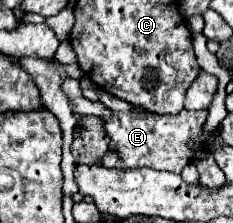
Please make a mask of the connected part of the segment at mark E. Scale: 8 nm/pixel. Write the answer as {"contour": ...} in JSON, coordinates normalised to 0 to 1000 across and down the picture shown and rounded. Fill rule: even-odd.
{"contour":[[[481,498],[472,525],[438,525],[446,587],[472,614],[464,677],[429,722],[464,758],[567,758],[567,749],[644,749],[670,767],[773,776],[824,713],[833,668],[807,659],[807,632],[841,632],[841,668],[867,668],[901,623],[867,587],[893,525],[876,498],[773,498],[764,516],[592,516],[592,507],[506,507]]]}

